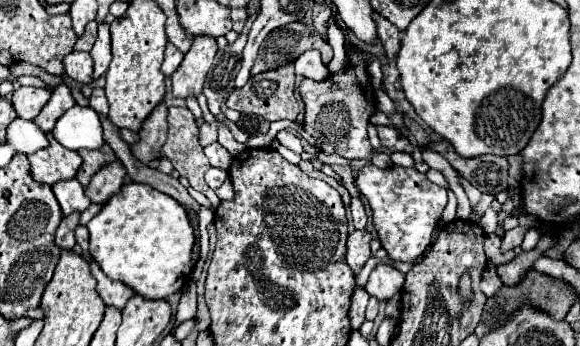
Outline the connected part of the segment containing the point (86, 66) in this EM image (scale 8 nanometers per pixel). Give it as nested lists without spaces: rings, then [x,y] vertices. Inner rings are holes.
[[[73,51],[63,59],[65,75],[79,81],[79,83],[91,83],[91,73],[93,73],[93,61],[89,53],[79,53]]]

